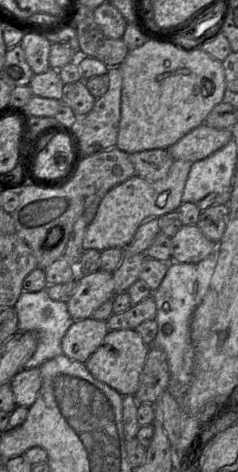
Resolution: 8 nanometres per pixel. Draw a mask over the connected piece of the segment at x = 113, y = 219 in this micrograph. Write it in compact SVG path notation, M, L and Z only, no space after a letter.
M176 160L164 179L147 181L135 175L112 188L100 202L96 217L86 228L83 251L124 249L144 221L178 210L183 203L182 195L191 165L188 161Z

